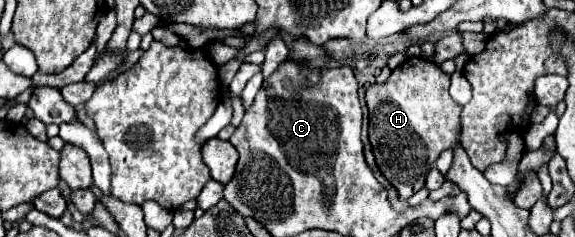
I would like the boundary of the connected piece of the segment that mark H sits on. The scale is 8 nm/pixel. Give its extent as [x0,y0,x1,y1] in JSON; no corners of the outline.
[365,57,461,199]

